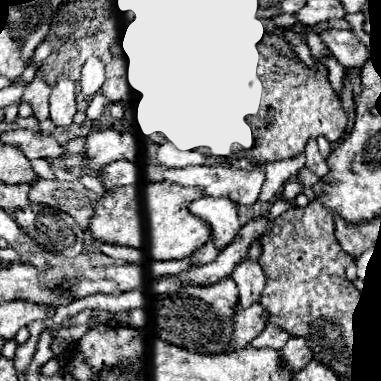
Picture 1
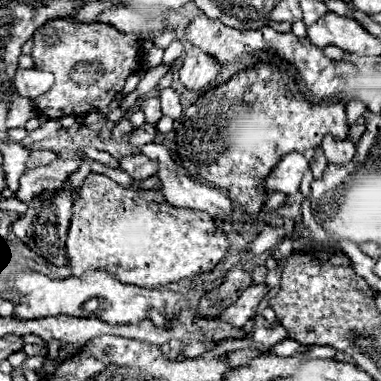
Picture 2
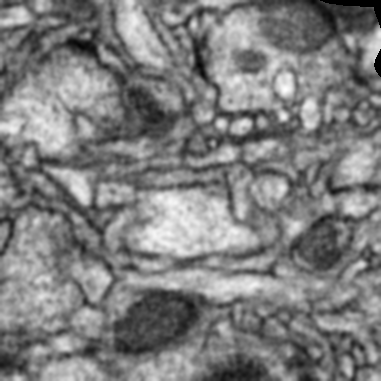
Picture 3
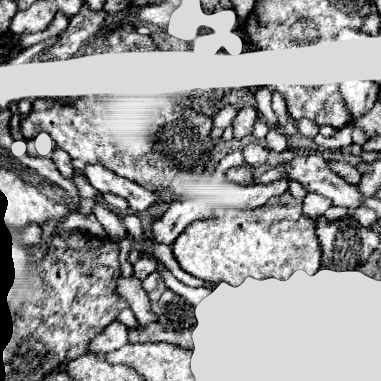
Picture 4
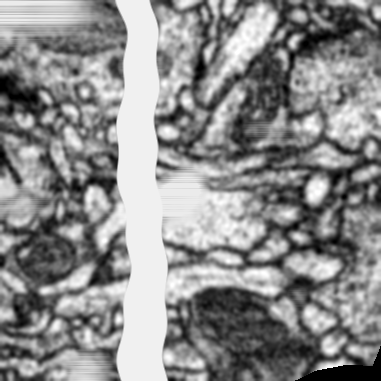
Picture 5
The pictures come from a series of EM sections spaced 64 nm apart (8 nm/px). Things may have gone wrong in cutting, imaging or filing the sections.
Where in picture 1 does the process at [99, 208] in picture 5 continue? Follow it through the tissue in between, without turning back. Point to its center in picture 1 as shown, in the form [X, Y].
[121, 174]

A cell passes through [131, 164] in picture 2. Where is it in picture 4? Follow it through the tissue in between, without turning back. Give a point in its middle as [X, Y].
[242, 175]

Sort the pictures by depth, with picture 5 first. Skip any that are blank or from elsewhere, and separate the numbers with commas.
5, 3, 1, 4, 2

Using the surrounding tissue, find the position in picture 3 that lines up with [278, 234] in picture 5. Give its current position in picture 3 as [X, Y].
[108, 238]

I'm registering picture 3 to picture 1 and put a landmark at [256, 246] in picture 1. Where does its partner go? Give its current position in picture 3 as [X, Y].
[87, 251]

